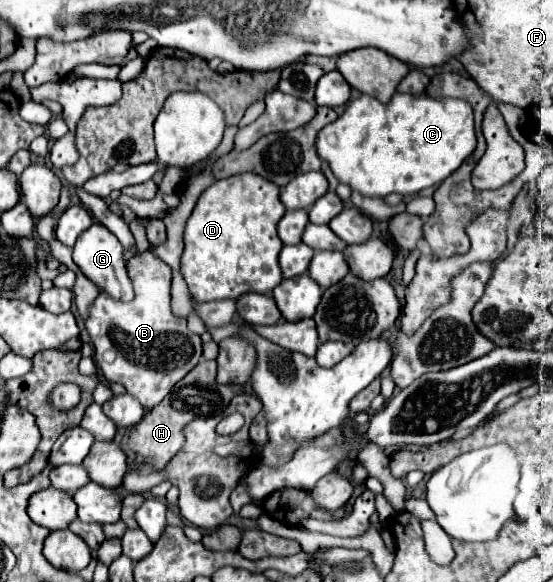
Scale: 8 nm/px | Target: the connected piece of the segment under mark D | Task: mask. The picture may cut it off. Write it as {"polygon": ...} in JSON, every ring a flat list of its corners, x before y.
{"polygon":[[245,172,217,180,205,188,185,226,185,252,181,274,197,304,209,300,237,300,245,292,271,292,281,280,279,252,283,242,277,236,277,222,285,206,279,200,279,186]]}

